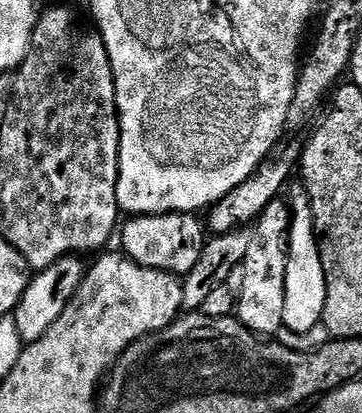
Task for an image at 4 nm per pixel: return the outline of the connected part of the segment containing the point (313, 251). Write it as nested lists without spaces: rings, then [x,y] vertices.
[[[297,185],[291,198],[293,224],[289,226],[289,256],[287,257],[287,299],[283,301],[284,330],[305,335],[322,326],[323,305],[327,301],[327,281],[323,273],[323,261],[313,228],[313,214],[309,196],[304,186]]]

